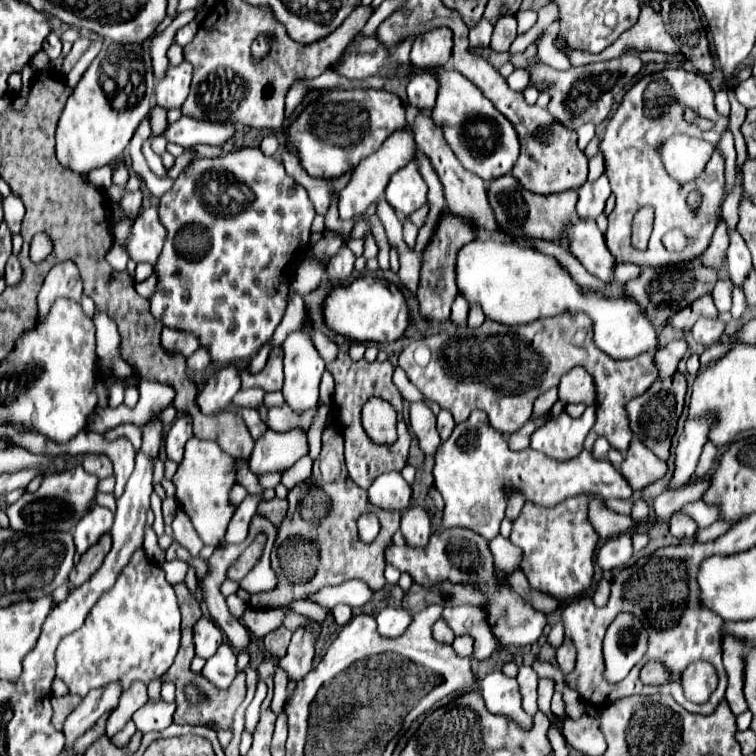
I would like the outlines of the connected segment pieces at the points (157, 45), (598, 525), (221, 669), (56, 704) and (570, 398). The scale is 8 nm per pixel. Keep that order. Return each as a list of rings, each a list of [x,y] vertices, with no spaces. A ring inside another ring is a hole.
[[[200,3],[198,7],[194,7],[194,9],[188,9],[188,11],[180,13],[180,15],[168,25],[168,29],[166,29],[164,33],[160,33],[160,35],[154,37],[154,41],[152,41],[152,63],[154,63],[154,75],[156,75],[156,79],[160,79],[160,77],[166,73],[166,67],[168,67],[166,51],[168,51],[168,47],[172,45],[172,39],[174,39],[176,31],[178,31],[182,25],[190,23],[190,21],[194,19],[196,9],[200,9],[200,7],[202,7],[202,3]]]
[[[596,499],[588,503],[588,521],[594,525],[600,539],[616,537],[620,533],[632,533],[636,527],[648,525],[632,519],[630,515],[618,515],[612,509],[608,509],[602,501]]]
[[[224,641],[218,647],[216,655],[206,661],[206,665],[200,673],[218,689],[228,689],[232,685],[238,669],[236,669],[236,655],[234,655],[232,647],[228,645],[228,641]]]
[[[64,695],[64,697],[52,697],[52,707],[54,707],[54,717],[52,717],[52,725],[62,727],[66,717],[72,713],[72,709],[80,703],[82,699],[78,695]]]
[[[584,367],[570,369],[562,377],[558,389],[560,389],[560,401],[564,403],[584,403],[584,405],[596,403],[594,377]]]

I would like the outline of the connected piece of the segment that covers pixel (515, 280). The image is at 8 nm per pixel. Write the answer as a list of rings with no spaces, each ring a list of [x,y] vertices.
[[[472,241],[464,245],[458,253],[456,263],[456,281],[458,289],[468,297],[468,303],[480,303],[486,317],[494,317],[494,321],[502,321],[506,325],[520,325],[528,321],[536,321],[540,317],[554,317],[564,311],[572,313],[588,313],[594,325],[594,343],[598,349],[616,359],[632,359],[640,353],[654,353],[658,349],[658,335],[652,329],[652,323],[642,315],[640,307],[634,301],[624,297],[606,297],[600,293],[584,293],[578,283],[570,277],[570,273],[552,257],[534,247],[522,247],[518,243],[498,243],[498,241]]]

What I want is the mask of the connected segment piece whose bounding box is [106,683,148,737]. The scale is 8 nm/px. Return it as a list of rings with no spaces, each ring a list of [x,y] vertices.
[[[134,683],[126,693],[122,693],[118,707],[110,713],[108,717],[108,725],[106,725],[106,735],[112,737],[114,733],[118,733],[122,729],[122,725],[126,725],[126,721],[134,715],[134,711],[138,707],[142,707],[148,701],[148,693],[146,693],[146,685],[144,683]]]

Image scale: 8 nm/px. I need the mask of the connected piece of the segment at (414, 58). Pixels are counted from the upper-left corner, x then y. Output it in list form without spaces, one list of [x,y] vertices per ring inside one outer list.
[[[432,29],[424,37],[414,39],[410,63],[414,69],[430,69],[446,65],[452,55],[452,31],[450,29]]]

